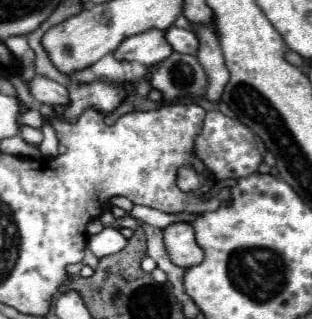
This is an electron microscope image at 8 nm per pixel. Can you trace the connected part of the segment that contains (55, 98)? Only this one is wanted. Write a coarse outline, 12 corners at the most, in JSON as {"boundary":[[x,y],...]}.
{"boundary":[[34,77],[30,93],[48,105],[68,105],[68,89],[48,77]]}

